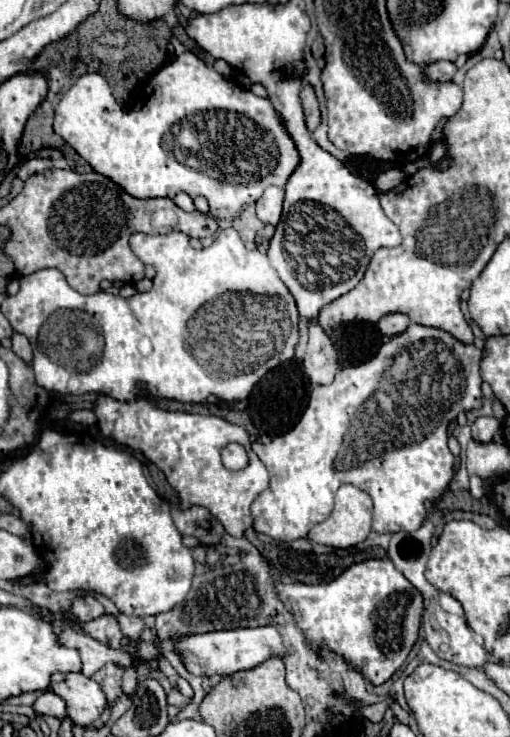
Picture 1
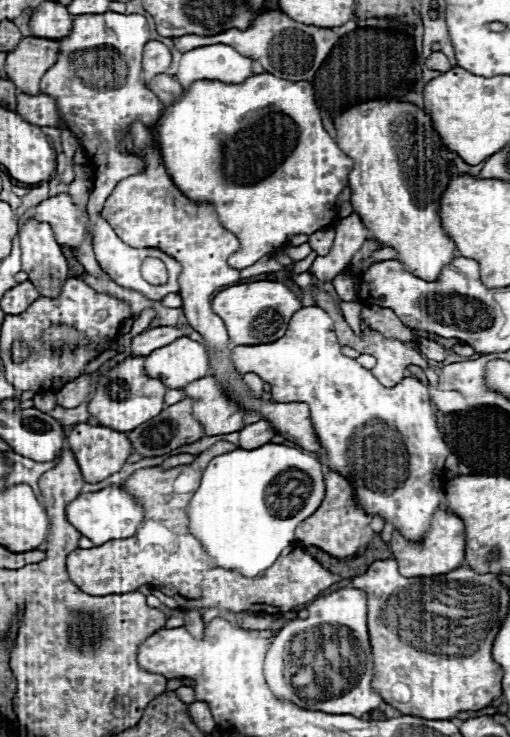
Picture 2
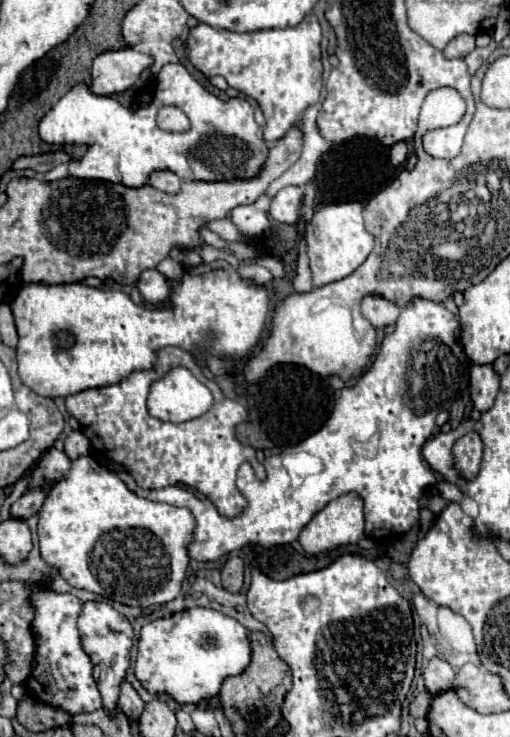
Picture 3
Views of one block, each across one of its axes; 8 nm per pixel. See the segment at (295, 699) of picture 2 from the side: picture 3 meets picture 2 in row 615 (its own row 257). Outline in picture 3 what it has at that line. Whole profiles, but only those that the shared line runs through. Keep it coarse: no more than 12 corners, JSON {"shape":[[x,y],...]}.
{"shape":[[358,202],[306,224],[314,286],[352,274],[374,248]]}

